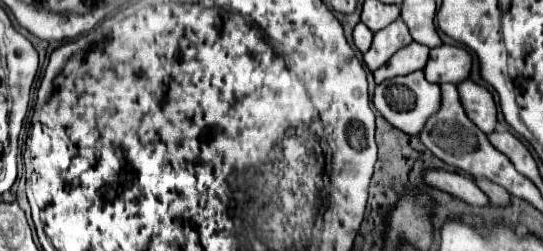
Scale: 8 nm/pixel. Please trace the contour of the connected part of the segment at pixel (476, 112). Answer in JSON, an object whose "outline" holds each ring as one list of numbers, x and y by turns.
{"outline":[[470,79,460,83,458,89,460,89,460,97,462,97,468,117,484,133,492,133,498,123,498,111,496,111,496,103,494,103,492,93,486,87,482,87]]}

